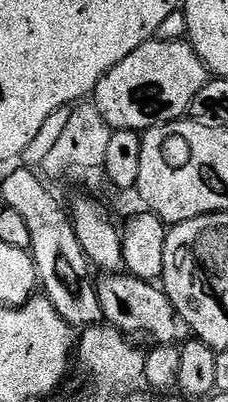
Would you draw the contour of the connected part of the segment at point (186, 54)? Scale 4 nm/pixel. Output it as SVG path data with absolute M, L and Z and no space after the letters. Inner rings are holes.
M157 37L150 42L140 45L120 65L116 65L105 77L103 77L94 90L92 104L99 111L101 117L110 127L111 131L137 131L145 133L153 127L159 127L165 123L177 123L189 112L192 105L192 97L204 89L208 82L206 66L200 61L200 57L191 49L186 41L164 41Z

